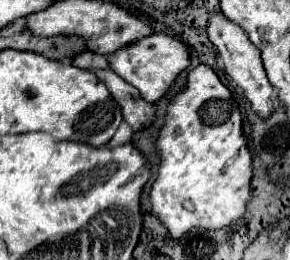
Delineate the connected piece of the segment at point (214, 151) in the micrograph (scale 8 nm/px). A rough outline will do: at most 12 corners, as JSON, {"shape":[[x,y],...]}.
{"shape":[[211,66],[159,132],[151,214],[171,236],[253,198],[243,118]]}

